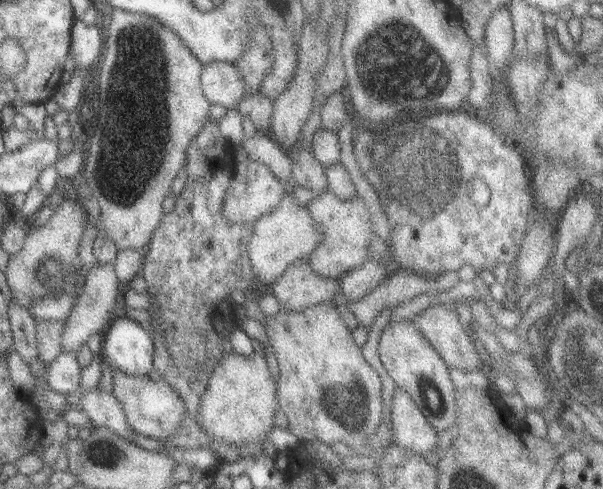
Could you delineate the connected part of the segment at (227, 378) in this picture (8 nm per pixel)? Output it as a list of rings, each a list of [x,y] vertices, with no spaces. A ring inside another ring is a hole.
[[[227,351],[212,368],[197,405],[196,424],[220,450],[257,443],[273,428],[273,415],[279,409],[275,380],[270,375],[263,354],[253,352],[244,357]]]

